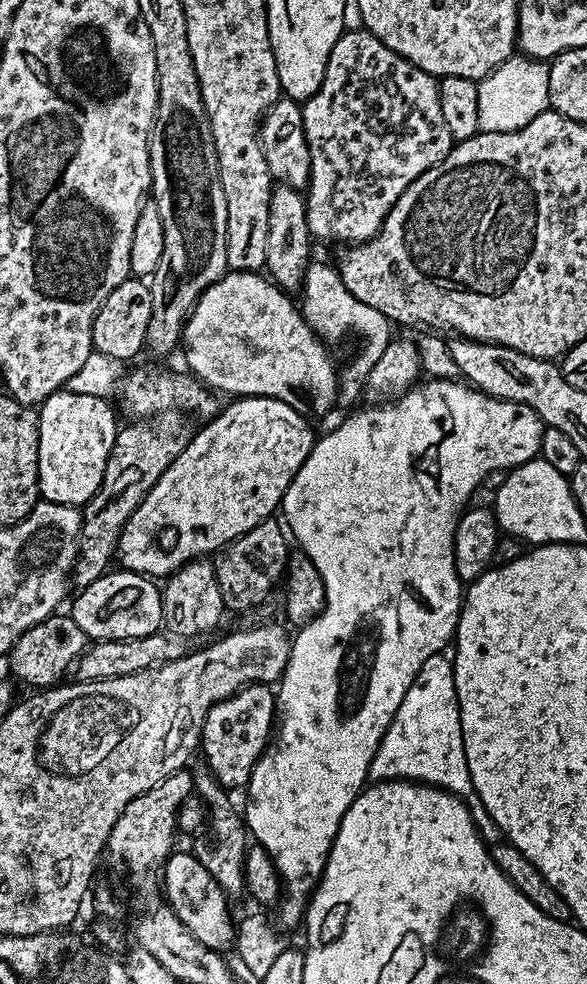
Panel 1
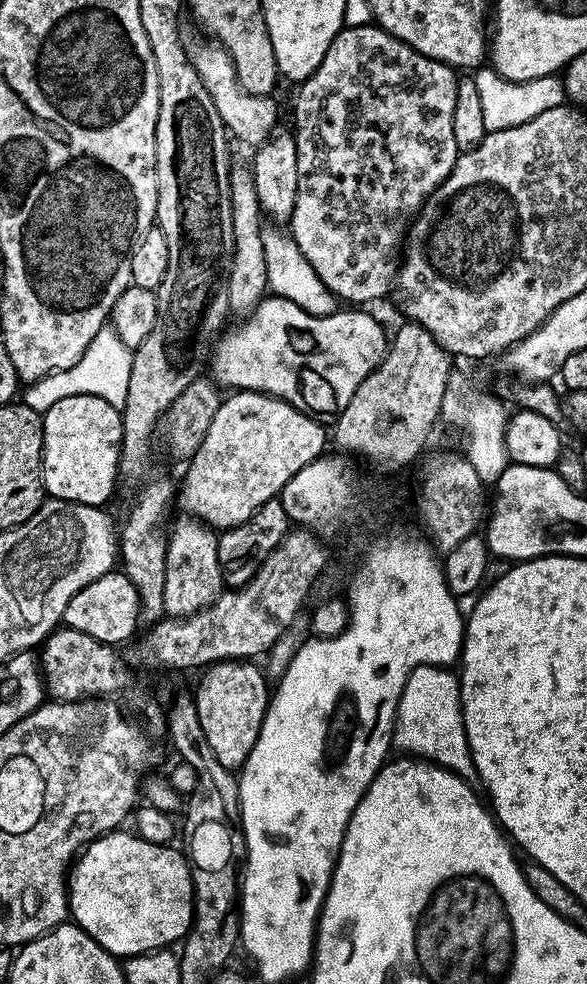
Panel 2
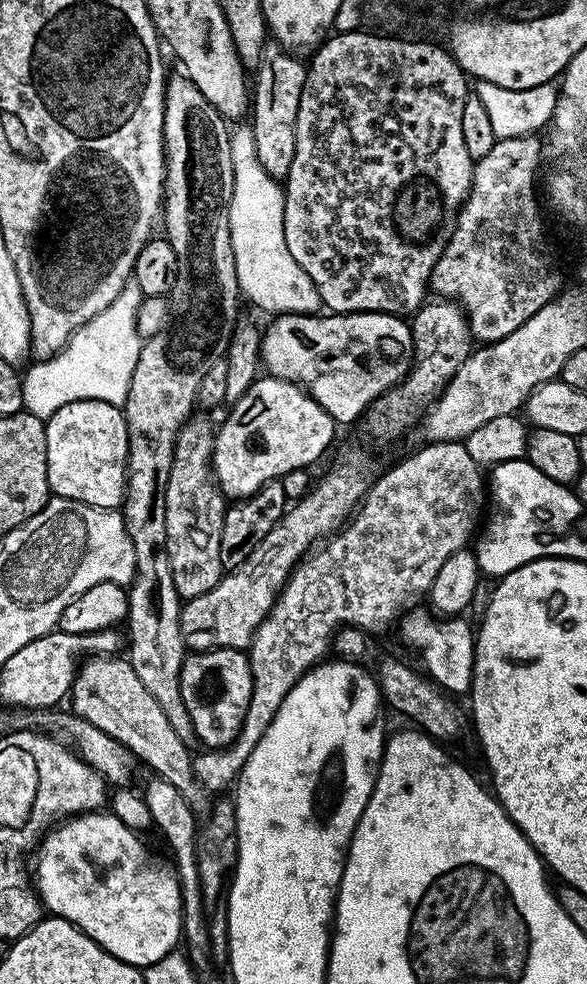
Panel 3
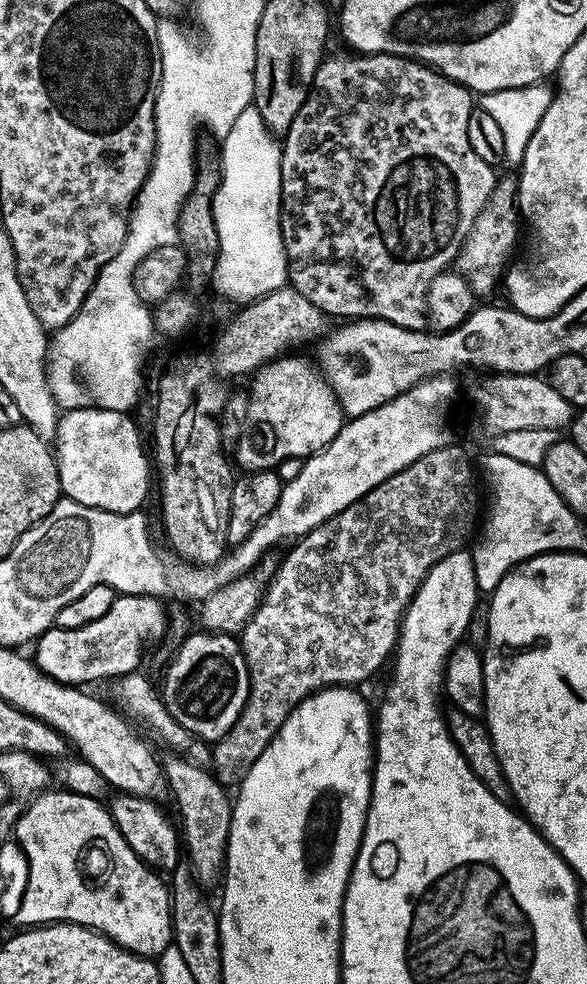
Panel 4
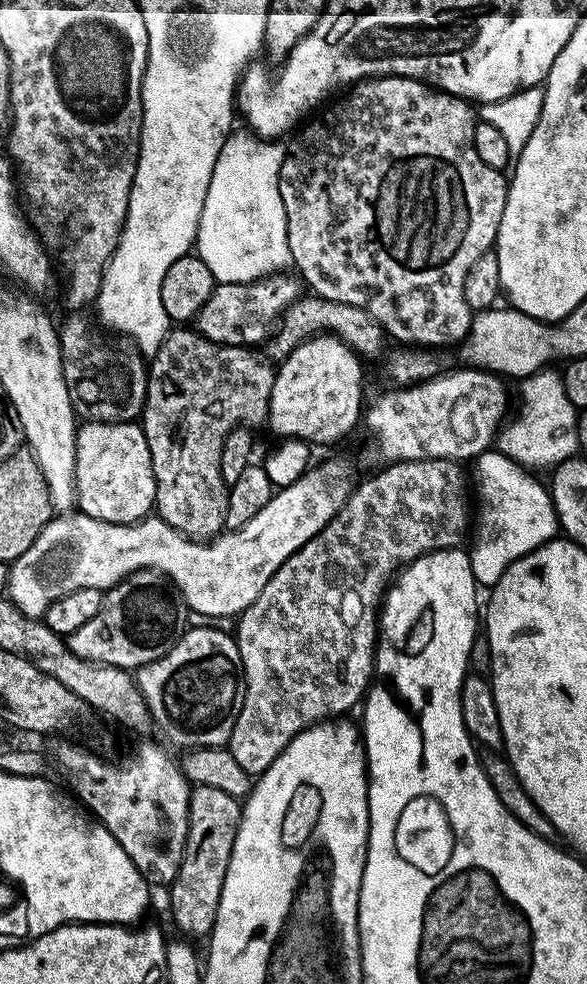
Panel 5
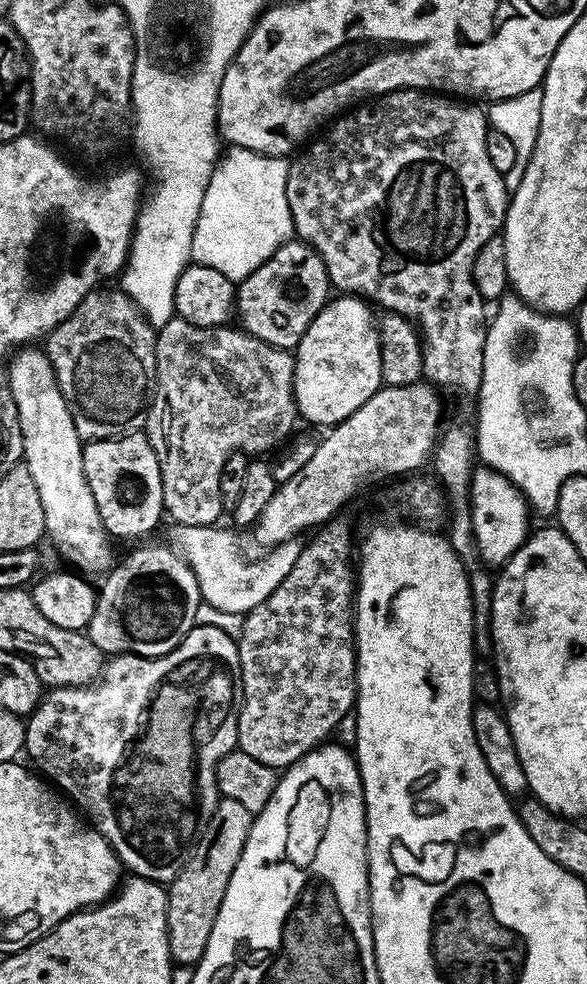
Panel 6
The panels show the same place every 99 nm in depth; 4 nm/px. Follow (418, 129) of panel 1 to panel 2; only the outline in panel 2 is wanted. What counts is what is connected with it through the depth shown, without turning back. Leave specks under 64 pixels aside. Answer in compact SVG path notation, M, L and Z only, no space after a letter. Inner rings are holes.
M370 23L366 26L341 28L334 42L330 42L330 50L326 50L322 66L318 66L318 70L314 70L314 74L297 87L300 89L296 92L294 135L298 154L298 198L294 202L290 235L298 250L302 250L306 262L314 266L314 274L322 278L322 282L335 294L337 301L344 303L345 300L348 303L345 305L348 306L372 306L368 304L393 291L398 271L398 253L405 243L406 233L420 205L447 178L458 155L454 142L454 98L457 79L457 69L434 58L426 58L426 54L418 54L418 50L406 46L406 42L394 38L386 29Z

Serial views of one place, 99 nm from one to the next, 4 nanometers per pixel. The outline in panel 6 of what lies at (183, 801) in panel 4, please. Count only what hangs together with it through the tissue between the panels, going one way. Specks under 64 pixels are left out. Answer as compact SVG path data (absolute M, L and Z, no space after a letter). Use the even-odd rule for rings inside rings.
M220 799L216 813L207 817L202 831L192 849L192 857L186 866L167 885L168 894L168 945L172 951L172 962L176 966L194 966L210 942L210 930L218 918L222 898L226 898L226 886L230 886L230 874L242 858L242 846L250 834L254 815L237 801Z

